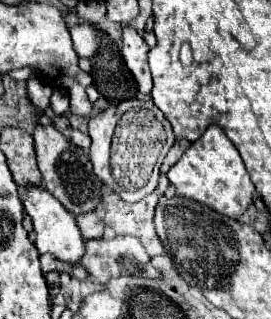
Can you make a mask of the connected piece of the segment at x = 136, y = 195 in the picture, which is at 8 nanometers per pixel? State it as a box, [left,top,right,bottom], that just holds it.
[88,99,175,203]

